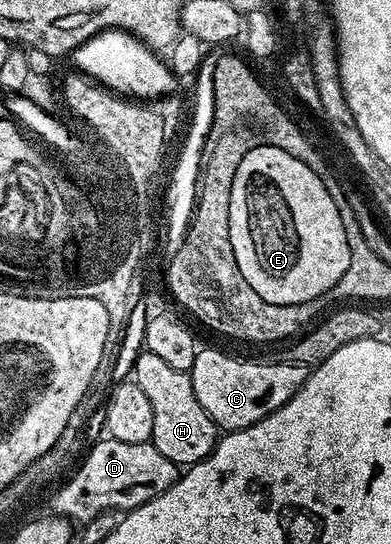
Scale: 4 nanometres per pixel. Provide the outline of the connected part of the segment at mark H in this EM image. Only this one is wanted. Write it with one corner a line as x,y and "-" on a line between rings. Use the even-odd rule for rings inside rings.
142,351
135,360
132,379
140,391
152,403
152,435
150,441
172,463
179,467
189,467
200,463
216,447
220,430
214,420
200,407
200,399
196,399
196,387
192,387
189,373
176,371
164,363
157,355

